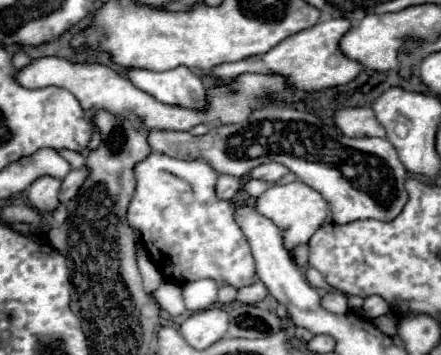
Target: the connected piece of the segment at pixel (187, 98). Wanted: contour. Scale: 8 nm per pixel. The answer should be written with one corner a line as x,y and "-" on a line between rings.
172,68
166,72
128,70
134,86
148,92
156,100
190,110
206,110
206,88
202,78
190,68

